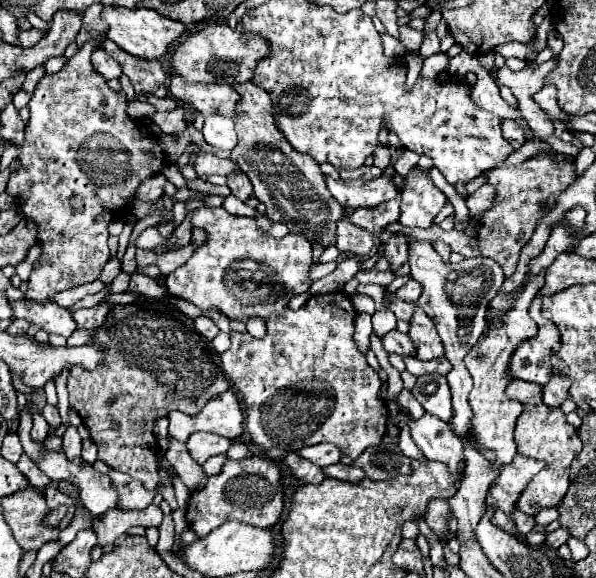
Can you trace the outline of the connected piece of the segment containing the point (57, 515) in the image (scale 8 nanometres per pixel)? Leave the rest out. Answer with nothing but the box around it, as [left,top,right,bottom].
[43,505,67,527]

